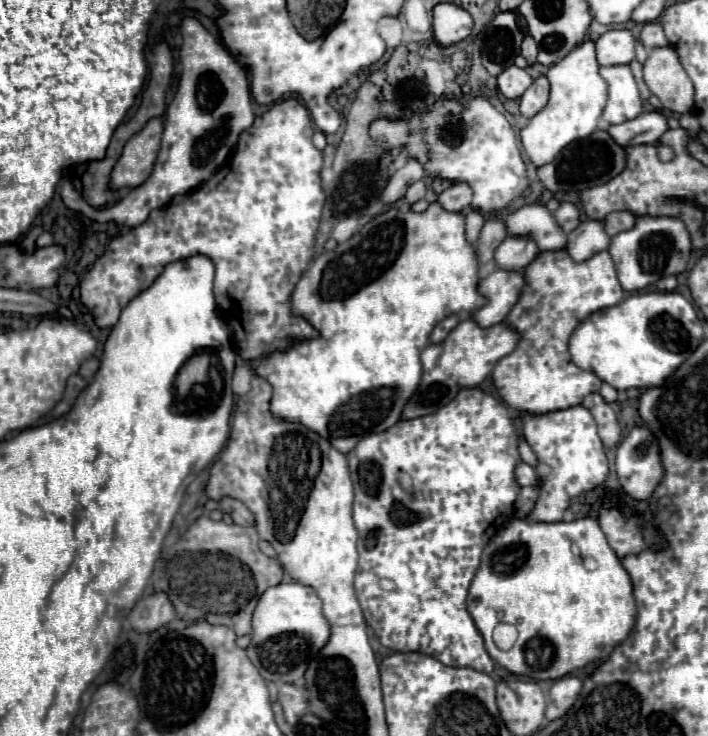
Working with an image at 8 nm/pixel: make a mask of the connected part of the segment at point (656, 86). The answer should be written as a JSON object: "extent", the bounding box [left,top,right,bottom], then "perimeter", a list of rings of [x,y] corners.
{"extent":[644,48,692,114],"perimeter":[[[654,48],[644,62],[644,82],[648,90],[660,98],[666,110],[686,114],[692,110],[692,80],[682,68],[674,48]]]}

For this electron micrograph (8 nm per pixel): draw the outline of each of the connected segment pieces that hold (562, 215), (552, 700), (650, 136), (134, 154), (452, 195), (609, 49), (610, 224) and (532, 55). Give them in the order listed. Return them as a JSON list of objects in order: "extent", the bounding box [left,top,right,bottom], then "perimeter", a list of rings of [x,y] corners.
[{"extent":[554,204,580,232],"perimeter":[[[560,204],[554,212],[556,224],[562,228],[562,232],[572,232],[580,222],[580,210],[574,204]]]},{"extent":[546,676,582,720],"perimeter":[[[564,676],[552,682],[552,688],[548,692],[548,704],[546,704],[546,718],[556,720],[568,712],[568,708],[578,698],[578,692],[582,688],[582,682],[576,676]]]},{"extent":[606,112,666,148],"perimeter":[[[644,112],[634,120],[606,128],[614,142],[624,148],[634,144],[656,144],[666,130],[666,116],[662,112]]]},{"extent":[110,118,162,190],"perimeter":[[[152,118],[138,134],[134,134],[112,170],[110,188],[112,190],[132,190],[138,188],[152,172],[162,136],[162,120]]]},{"extent":[438,184,472,212],"perimeter":[[[452,184],[438,196],[438,202],[442,208],[446,208],[450,212],[460,212],[470,206],[470,196],[472,196],[472,192],[470,192],[468,184]]]},{"extent":[596,30,634,66],"perimeter":[[[610,30],[596,40],[596,60],[600,66],[628,64],[634,58],[634,36],[628,30]]]},{"extent":[602,212,636,236],"perimeter":[[[610,212],[602,222],[604,222],[604,228],[606,228],[606,234],[608,236],[614,236],[626,228],[632,228],[634,226],[634,220],[636,216],[632,212]]]},{"extent":[522,36,538,66],"perimeter":[[[524,36],[524,42],[522,42],[522,56],[526,58],[528,66],[534,66],[536,64],[536,56],[538,56],[538,46],[534,44],[534,40],[530,36]]]}]

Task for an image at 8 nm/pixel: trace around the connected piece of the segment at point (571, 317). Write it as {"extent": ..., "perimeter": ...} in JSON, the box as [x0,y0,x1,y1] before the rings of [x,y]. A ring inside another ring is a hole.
{"extent":[492,250,624,414],"perimeter":[[[560,250],[540,252],[536,260],[524,268],[524,282],[520,300],[506,318],[520,340],[514,352],[496,362],[492,372],[494,386],[500,398],[520,412],[546,414],[578,406],[584,396],[598,392],[602,380],[572,362],[568,338],[592,312],[614,306],[624,298],[612,256],[604,250],[582,264],[560,264]]]}

